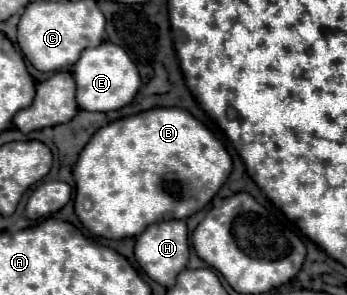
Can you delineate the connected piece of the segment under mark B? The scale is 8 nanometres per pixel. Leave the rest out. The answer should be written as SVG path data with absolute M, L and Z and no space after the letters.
M152 108L152 110L146 110L146 112L140 112L140 114L134 114L134 116L126 116L126 118L120 118L116 122L110 122L106 126L102 126L92 138L90 142L82 148L76 164L74 164L74 180L76 180L76 198L74 198L74 212L78 216L78 220L82 222L84 228L88 228L92 234L96 236L102 236L102 238L110 238L110 240L120 240L120 238L130 238L130 236L138 236L146 230L146 226L154 224L154 222L160 222L160 220L172 220L172 218L188 218L192 214L196 214L198 210L202 210L212 198L214 194L220 190L220 186L226 182L228 174L232 170L232 158L230 154L226 152L226 148L222 146L222 142L202 124L198 122L190 112L186 110L180 110L180 108Z

